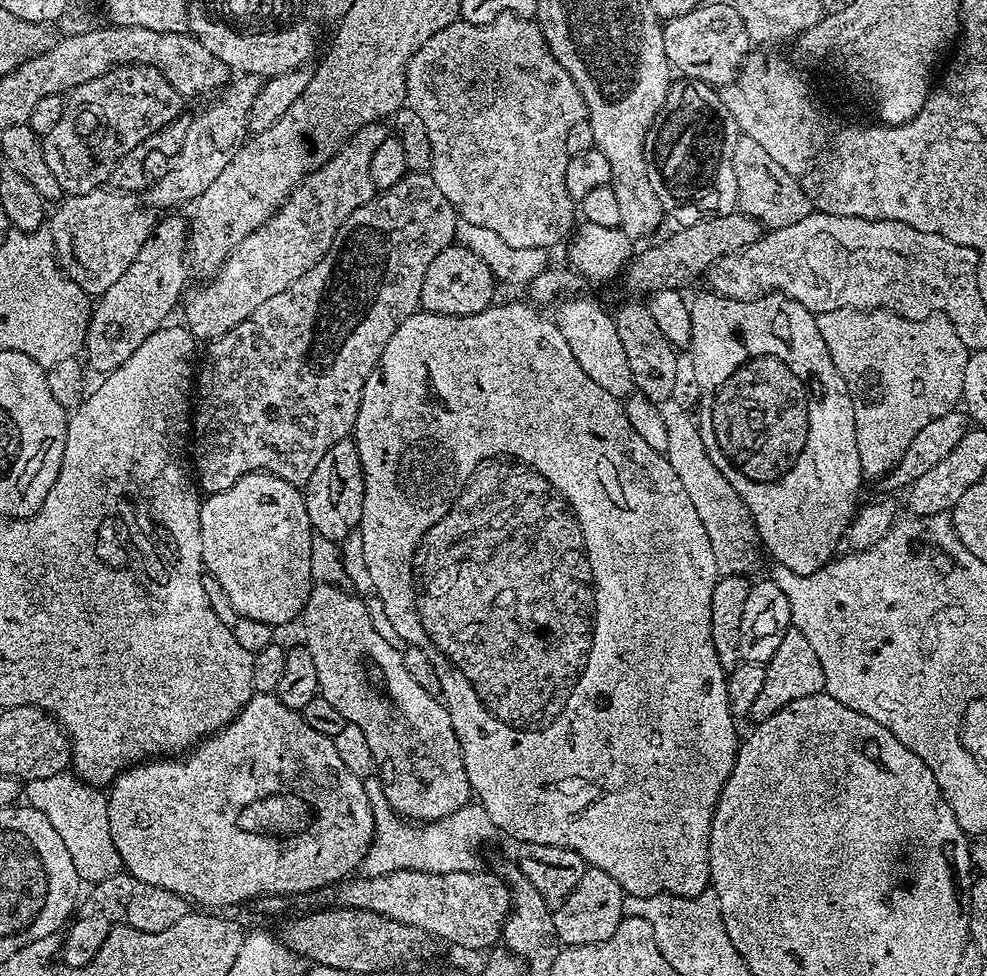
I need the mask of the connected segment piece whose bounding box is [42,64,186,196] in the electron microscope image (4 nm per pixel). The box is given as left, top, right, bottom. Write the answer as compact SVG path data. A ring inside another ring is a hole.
M128 64L123 72L124 76L119 76L121 73L113 70L107 76L100 77L98 82L80 84L71 89L67 93L62 116L43 137L44 157L64 196L90 194L96 188L107 185L116 163L130 154L134 146L146 142L146 138L150 138L155 132L161 132L163 128L181 119L180 111L186 104L185 97L174 90L170 82L166 82L157 68L151 68L149 64Z

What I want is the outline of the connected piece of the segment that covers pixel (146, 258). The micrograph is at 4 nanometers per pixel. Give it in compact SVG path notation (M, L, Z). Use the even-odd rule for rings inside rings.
M180 214L165 215L168 217L153 227L146 242L142 242L142 250L138 250L134 262L130 262L130 270L95 301L83 347L83 351L88 352L86 364L91 371L93 368L99 374L107 374L118 370L150 334L165 327L167 320L164 319L176 303L176 307L181 303L190 224L185 217L183 220L176 215Z

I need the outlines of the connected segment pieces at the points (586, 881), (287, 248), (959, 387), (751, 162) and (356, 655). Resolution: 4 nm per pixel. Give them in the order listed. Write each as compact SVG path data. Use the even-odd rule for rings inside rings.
M589 867L582 874L582 882L574 886L570 898L562 902L562 906L554 912L554 930L558 934L561 945L577 948L578 946L594 946L606 942L618 930L618 926L624 921L624 898L623 892L602 870Z
M373 122L357 128L340 146L339 152L322 167L311 172L276 209L263 228L251 232L225 260L224 265L211 277L205 288L187 293L183 301L184 320L189 332L200 342L211 342L226 334L238 322L250 318L258 306L270 302L274 294L282 294L306 270L310 270L328 251L336 232L374 195L370 178L370 158L374 150L390 135L383 123Z
M843 308L819 313L816 325L818 334L822 334L822 342L826 342L826 350L830 350L830 358L834 358L834 366L838 366L850 390L860 471L865 477L883 477L900 463L902 454L906 454L906 446L914 442L918 430L934 418L942 418L961 403L970 350L962 338L958 338L958 330L939 314L927 316L925 320L907 320L895 312Z
M741 135L734 146L734 178L738 182L739 211L752 216L765 229L785 228L802 218L806 218L814 211L812 201L804 192L804 187L796 177L786 174L766 149L754 138Z
M332 582L317 583L308 593L302 613L302 644L310 650L310 658L314 658L314 670L318 670L319 695L324 696L326 702L330 702L330 706L334 706L334 710L338 710L347 723L358 726L358 730L362 730L366 736L370 754L374 754L380 784L384 787L384 796L388 799L385 800L387 807L397 816L412 822L445 820L468 804L472 796L462 750L447 707L411 680L401 649L390 646L390 642L386 642L386 638L374 630L367 603L359 595L351 591L343 592L334 585Z

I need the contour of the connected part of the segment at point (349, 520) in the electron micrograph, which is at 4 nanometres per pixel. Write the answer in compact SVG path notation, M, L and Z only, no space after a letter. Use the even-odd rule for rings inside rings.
M355 439L334 442L334 446L322 454L322 462L314 466L314 474L310 474L303 494L304 505L310 514L312 530L316 536L342 542L351 532L359 529L364 505L364 471Z

